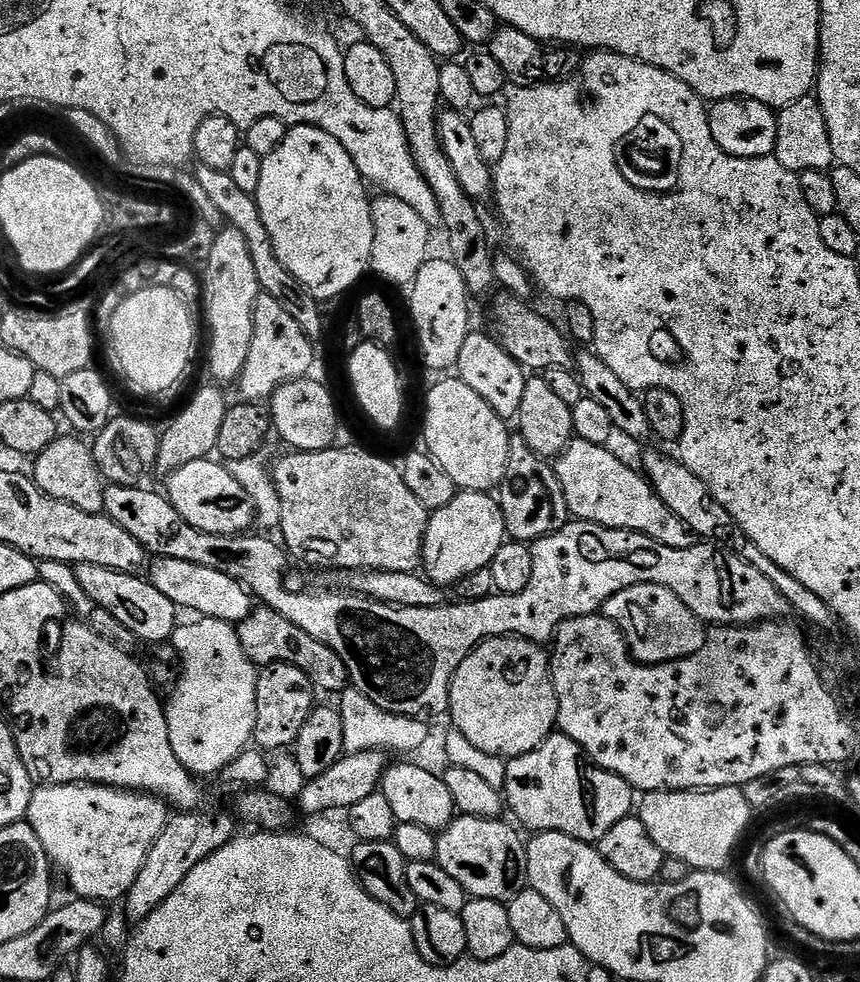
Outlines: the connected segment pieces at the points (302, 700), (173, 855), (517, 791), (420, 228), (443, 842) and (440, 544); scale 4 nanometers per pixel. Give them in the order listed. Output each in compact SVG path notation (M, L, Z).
M273 664L257 675L257 714L254 734L255 747L271 754L279 748L291 749L298 738L302 722L312 713L314 685L302 670L289 664Z
M204 811L181 812L173 815L162 830L162 834L158 834L150 854L146 854L146 862L138 878L134 878L134 886L130 886L126 897L128 916L132 922L145 920L163 900L170 898L170 894L178 890L178 886L182 886L186 874L190 874L190 870L198 866L198 862L202 862L210 854L229 844L232 837L237 835L237 821L231 815L228 817L224 812Z
M563 734L548 736L532 752L511 757L506 763L502 795L507 811L516 815L517 825L525 824L536 834L561 832L591 845L634 812L634 789L618 774L590 763L578 742Z
M377 195L372 200L372 221L374 222L374 250L372 251L371 271L377 272L392 284L411 285L424 261L429 259L428 232L430 225L418 214L418 210L406 206L402 198Z
M457 815L452 823L436 837L438 850L435 863L440 864L442 870L446 870L446 874L450 874L450 878L454 878L454 882L458 882L458 886L462 886L469 897L477 900L507 902L524 891L528 884L528 850L525 837L520 837L511 823L510 825L504 823L503 819L487 820Z
M457 491L450 506L431 513L424 535L422 572L427 579L441 586L455 586L466 574L482 570L492 563L494 554L506 542L504 519L499 499L487 492Z

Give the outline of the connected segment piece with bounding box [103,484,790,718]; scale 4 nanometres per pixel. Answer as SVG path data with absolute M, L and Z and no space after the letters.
M108 484L104 489L103 515L108 516L114 522L118 522L118 526L122 526L122 530L126 530L126 534L131 534L134 538L138 538L138 542L144 547L145 552L153 557L178 558L182 562L194 562L198 566L210 566L210 570L222 570L222 574L230 574L230 578L234 578L240 584L243 584L263 607L273 608L275 612L282 614L282 618L290 618L290 622L294 622L294 626L306 630L306 634L310 634L310 638L314 638L318 642L325 644L330 650L334 650L334 654L338 654L338 658L342 658L342 662L346 666L351 687L357 688L362 694L366 694L366 698L370 698L370 702L374 702L374 706L399 716L429 718L428 716L436 716L439 712L441 714L447 713L448 686L452 683L453 674L458 670L458 666L462 666L462 662L467 656L478 645L483 644L484 641L493 638L519 638L533 642L551 641L552 637L556 635L556 629L559 628L563 620L569 620L572 616L590 616L599 613L603 609L605 602L614 594L618 594L618 590L626 590L630 586L657 584L658 586L666 586L670 590L674 590L674 594L678 594L678 598L682 598L682 602L686 602L686 606L690 606L693 614L708 626L751 626L787 617L784 615L789 615L790 612L786 598L782 598L782 594L778 594L774 582L770 582L770 578L766 578L766 574L758 574L758 570L754 570L754 566L746 563L741 556L736 555L735 551L725 550L723 547L711 542L697 542L686 550L674 550L670 546L662 546L658 542L654 542L654 538L646 538L641 532L628 532L625 528L604 528L601 524L592 524L589 521L578 519L573 519L565 524L562 530L558 530L549 536L544 536L541 540L537 540L531 545L532 557L534 558L534 574L530 578L530 586L526 586L526 590L522 590L522 594L514 594L513 596L493 594L482 598L478 602L445 602L441 608L395 608L389 604L380 604L376 600L367 600L364 596L349 594L344 590L335 590L336 592L297 590L286 586L286 571L284 572L284 567L287 566L289 557L286 555L285 549L277 541L276 545L274 541L267 540L264 536L252 536L253 534L219 536L218 534L210 534L209 532L198 530L194 526L190 526L190 522L186 522L186 518L182 518L182 514L178 514L178 510L174 510L174 506L163 491L151 492L150 489L144 487L134 484Z

